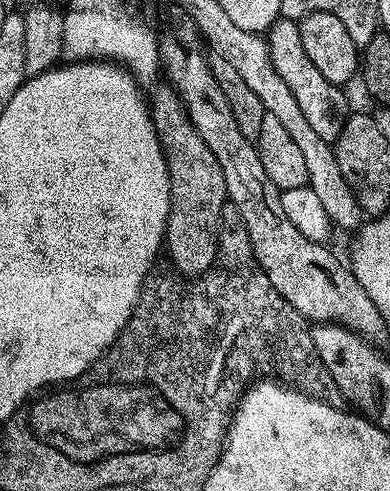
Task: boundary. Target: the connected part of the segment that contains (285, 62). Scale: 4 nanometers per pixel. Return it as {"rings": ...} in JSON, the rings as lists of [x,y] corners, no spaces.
{"rings":[[[279,17],[267,32],[267,42],[269,44],[269,56],[271,65],[275,65],[275,73],[283,77],[287,89],[291,89],[291,97],[295,97],[299,110],[303,112],[303,117],[307,117],[307,122],[311,124],[311,129],[323,137],[331,145],[336,143],[339,133],[343,133],[343,125],[351,114],[351,108],[345,104],[345,95],[338,84],[327,81],[319,69],[315,69],[311,57],[303,49],[303,37],[299,37],[299,22],[293,17]]]}

